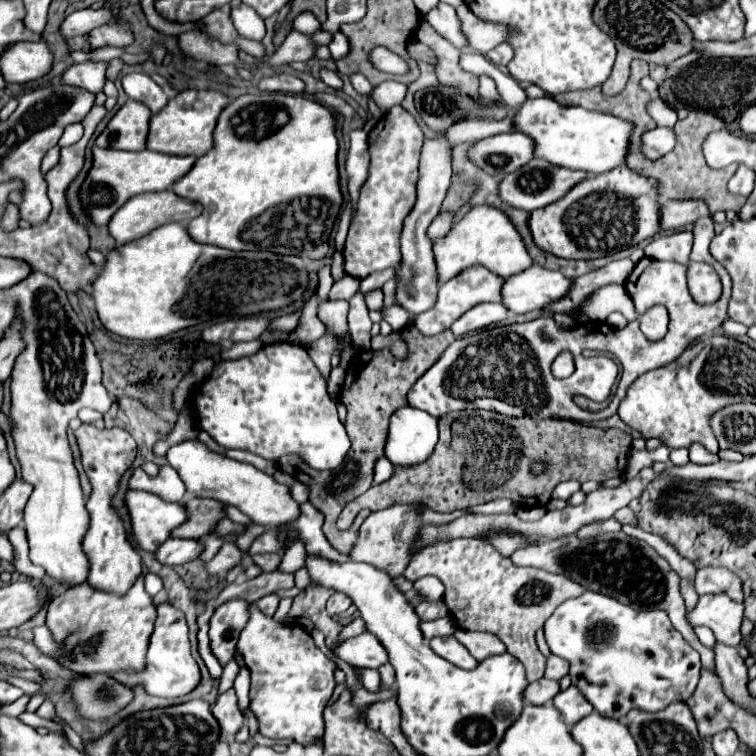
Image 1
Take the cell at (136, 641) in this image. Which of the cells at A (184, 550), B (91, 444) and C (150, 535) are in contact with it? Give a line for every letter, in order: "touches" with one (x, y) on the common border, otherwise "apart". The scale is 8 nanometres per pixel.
A: apart
B: touches (111, 591)
C: apart

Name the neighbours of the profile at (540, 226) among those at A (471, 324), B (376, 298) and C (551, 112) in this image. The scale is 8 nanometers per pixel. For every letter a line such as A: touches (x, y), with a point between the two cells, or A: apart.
A: apart
B: apart
C: touches (606, 171)

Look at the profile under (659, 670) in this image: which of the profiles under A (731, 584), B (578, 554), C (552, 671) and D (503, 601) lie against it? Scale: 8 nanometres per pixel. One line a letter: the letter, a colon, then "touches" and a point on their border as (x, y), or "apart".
A: apart
B: touches (654, 609)
C: touches (564, 659)
D: touches (559, 605)

